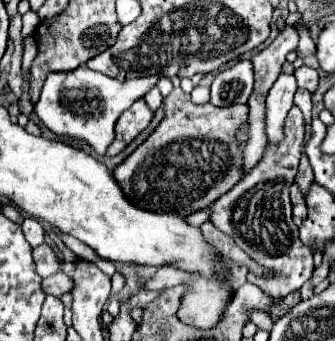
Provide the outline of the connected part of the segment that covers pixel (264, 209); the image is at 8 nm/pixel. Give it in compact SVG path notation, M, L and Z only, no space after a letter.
M292 106L288 118L284 122L284 138L278 148L266 146L262 160L224 196L220 196L210 206L210 222L220 228L224 234L232 236L234 242L260 266L274 272L272 278L260 278L252 272L248 280L258 284L266 294L272 296L288 296L312 276L312 252L298 240L298 226L292 222L292 206L290 206L290 186L298 172L300 162L300 146L304 138L304 116L298 106Z

